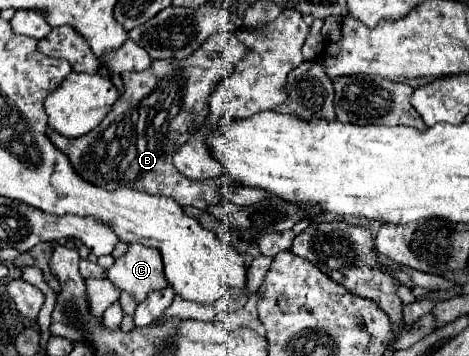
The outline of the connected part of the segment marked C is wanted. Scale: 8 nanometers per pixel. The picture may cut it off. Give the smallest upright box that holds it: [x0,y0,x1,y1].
[107,244,167,302]

